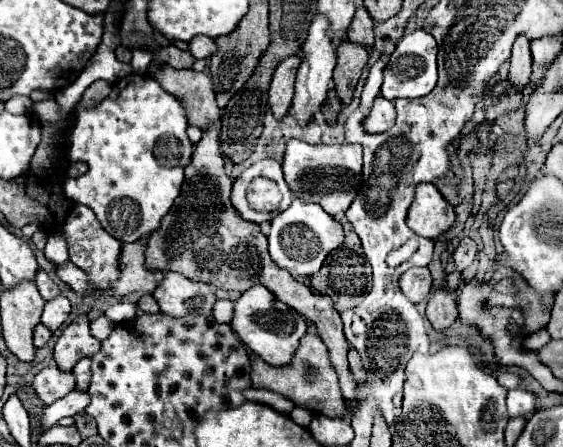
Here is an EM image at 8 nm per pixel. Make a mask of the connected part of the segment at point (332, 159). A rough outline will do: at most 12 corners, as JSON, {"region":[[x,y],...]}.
{"region":[[286,143],[296,199],[332,217],[362,183],[360,145]]}

